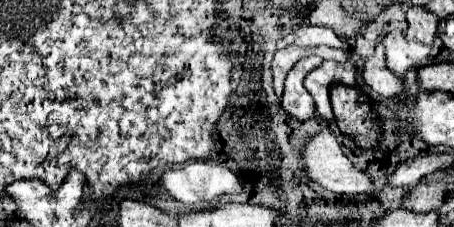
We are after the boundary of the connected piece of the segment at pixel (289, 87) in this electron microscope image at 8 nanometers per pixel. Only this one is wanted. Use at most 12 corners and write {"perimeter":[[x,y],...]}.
{"perimeter":[[309,56],[285,80],[283,110],[295,120],[315,118],[313,96],[303,86],[323,58]]}

